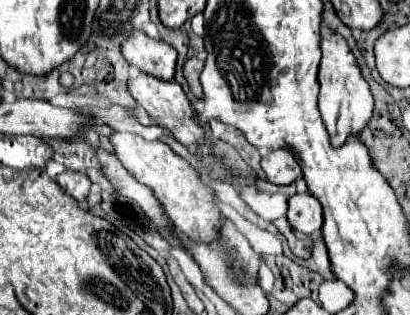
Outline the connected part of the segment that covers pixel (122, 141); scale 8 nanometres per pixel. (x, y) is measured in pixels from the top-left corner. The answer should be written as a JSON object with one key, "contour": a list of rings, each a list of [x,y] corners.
{"contour":[[[112,132],[112,146],[118,160],[128,168],[128,172],[140,182],[152,188],[160,204],[164,206],[166,216],[172,220],[174,228],[188,236],[194,242],[208,242],[216,238],[220,226],[220,208],[214,202],[212,188],[200,182],[196,170],[178,154],[170,150],[168,144],[160,140],[144,140],[138,134],[130,132]]]}

